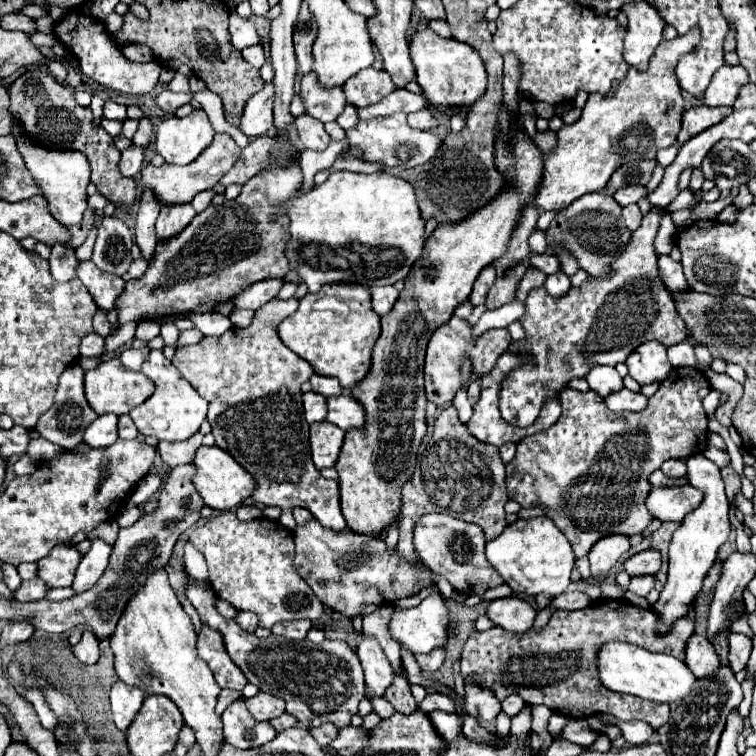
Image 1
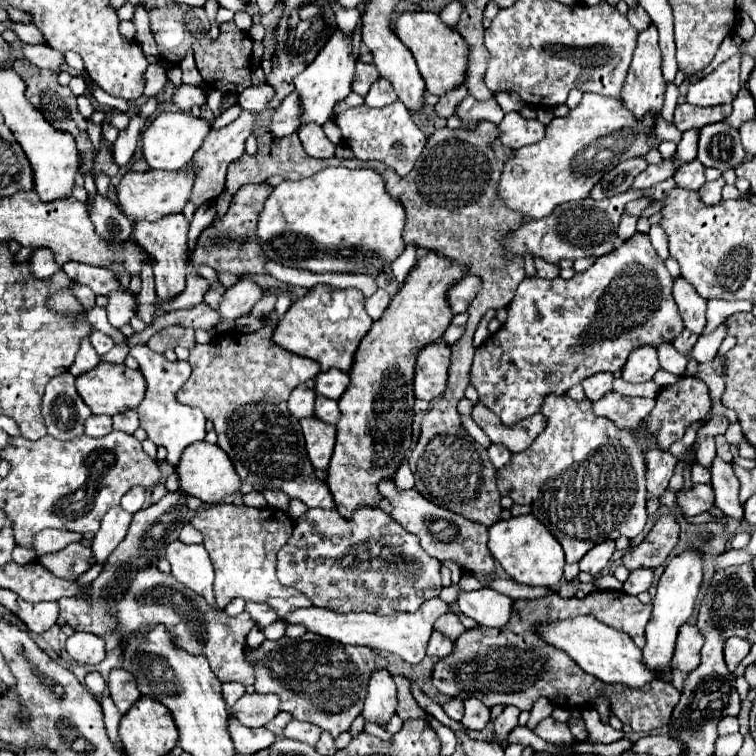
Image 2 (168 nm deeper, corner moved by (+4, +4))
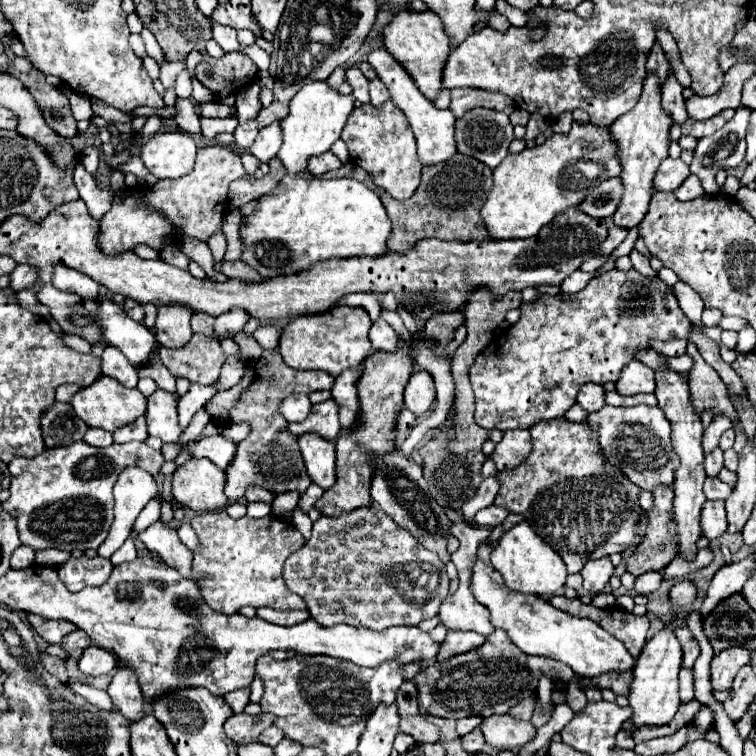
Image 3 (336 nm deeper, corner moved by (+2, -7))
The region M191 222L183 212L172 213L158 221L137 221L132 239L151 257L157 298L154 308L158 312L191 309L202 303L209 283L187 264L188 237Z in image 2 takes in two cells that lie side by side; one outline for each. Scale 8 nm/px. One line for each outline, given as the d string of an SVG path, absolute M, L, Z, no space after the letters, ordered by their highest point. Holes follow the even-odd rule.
M183 212L172 213L158 221L137 221L133 226L132 239L141 246L142 251L151 257L155 289L160 300L174 298L184 292L187 284L187 252L191 222Z
M187 264L187 284L184 292L174 298L160 300L156 298L154 308L158 312L169 312L172 310L191 309L202 303L209 283L202 276L199 276L190 264Z

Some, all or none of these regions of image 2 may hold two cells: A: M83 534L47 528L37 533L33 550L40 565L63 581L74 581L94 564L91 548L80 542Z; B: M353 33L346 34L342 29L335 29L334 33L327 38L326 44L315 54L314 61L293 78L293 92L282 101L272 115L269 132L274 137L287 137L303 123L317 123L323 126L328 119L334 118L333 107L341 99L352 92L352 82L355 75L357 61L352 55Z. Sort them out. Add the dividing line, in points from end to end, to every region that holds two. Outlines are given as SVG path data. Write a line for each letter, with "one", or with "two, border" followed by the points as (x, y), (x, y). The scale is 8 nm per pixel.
A: two, border (79, 542), (70, 542), (58, 550), (39, 556)
B: two, border (294, 88), (301, 105), (303, 122)

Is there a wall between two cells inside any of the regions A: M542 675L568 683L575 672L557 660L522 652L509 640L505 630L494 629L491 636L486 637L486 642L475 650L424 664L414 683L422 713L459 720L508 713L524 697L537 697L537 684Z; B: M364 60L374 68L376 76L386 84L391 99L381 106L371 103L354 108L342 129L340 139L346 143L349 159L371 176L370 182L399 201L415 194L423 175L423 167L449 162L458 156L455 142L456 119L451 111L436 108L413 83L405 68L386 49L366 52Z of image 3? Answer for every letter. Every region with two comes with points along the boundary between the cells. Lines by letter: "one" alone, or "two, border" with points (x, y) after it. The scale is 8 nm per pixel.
A: one
B: two, border (391, 98), (403, 112), (412, 130), (416, 143), (416, 154), (423, 166)

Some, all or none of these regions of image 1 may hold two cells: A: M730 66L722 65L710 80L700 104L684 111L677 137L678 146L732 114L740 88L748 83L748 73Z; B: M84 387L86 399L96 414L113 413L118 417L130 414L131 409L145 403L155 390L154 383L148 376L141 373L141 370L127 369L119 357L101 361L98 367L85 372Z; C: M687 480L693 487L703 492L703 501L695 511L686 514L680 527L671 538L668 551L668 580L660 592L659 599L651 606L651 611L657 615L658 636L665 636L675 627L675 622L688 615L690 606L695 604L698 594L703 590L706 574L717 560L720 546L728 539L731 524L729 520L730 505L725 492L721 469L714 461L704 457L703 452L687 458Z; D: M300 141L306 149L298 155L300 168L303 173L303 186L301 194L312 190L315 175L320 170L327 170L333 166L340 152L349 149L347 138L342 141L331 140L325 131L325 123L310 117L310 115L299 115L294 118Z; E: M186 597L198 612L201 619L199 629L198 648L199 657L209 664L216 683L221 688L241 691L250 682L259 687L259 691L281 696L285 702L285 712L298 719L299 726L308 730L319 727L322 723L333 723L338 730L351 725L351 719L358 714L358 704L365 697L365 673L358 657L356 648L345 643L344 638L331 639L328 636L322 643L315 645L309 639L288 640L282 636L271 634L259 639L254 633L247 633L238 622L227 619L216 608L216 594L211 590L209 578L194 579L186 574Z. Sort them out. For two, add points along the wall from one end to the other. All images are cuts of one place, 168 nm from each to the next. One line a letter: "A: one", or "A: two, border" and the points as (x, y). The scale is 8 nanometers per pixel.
A: two, border (700, 103), (710, 106), (729, 105), (731, 107)
B: one
C: one
D: two, border (331, 140), (323, 150), (306, 149)
E: two, border (202, 623), (216, 628), (222, 634), (222, 643), (225, 651), (249, 681)

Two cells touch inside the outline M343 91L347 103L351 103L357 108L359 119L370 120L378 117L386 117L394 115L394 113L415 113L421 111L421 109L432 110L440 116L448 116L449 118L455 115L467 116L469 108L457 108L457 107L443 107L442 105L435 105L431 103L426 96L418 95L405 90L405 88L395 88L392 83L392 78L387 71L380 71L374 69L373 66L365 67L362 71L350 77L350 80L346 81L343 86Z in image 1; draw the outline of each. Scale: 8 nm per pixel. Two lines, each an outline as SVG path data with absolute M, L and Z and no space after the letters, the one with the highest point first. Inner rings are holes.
M365 67L350 77L343 86L347 103L356 108L368 107L381 101L387 93L395 90L392 78L387 71Z
M395 88L394 91L386 94L381 101L368 107L357 108L359 119L370 120L378 117L394 115L394 113L415 113L421 109L432 110L440 116L455 115L467 116L469 108L443 107L431 103L426 96L418 95L405 90L405 88Z

